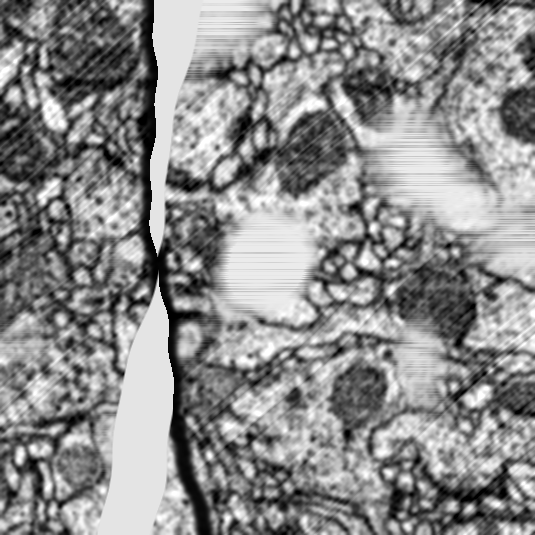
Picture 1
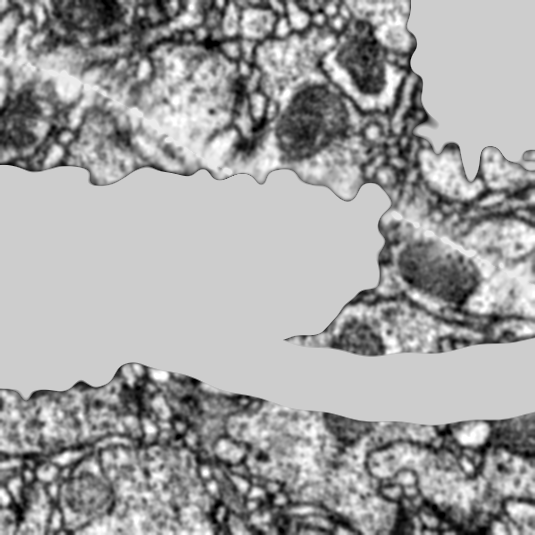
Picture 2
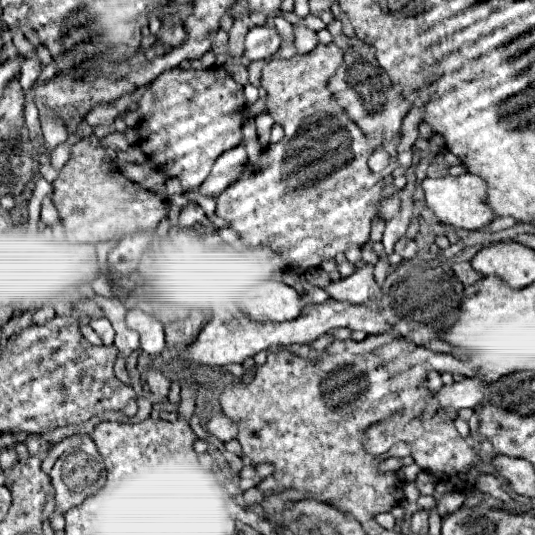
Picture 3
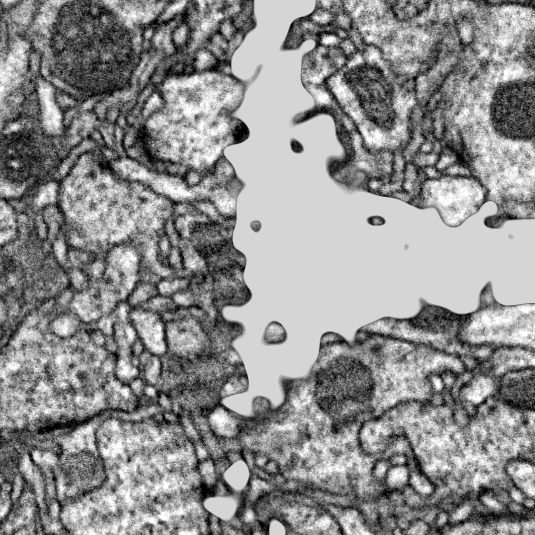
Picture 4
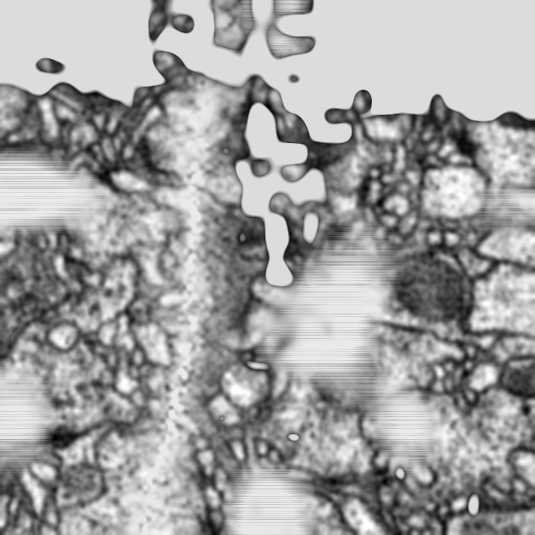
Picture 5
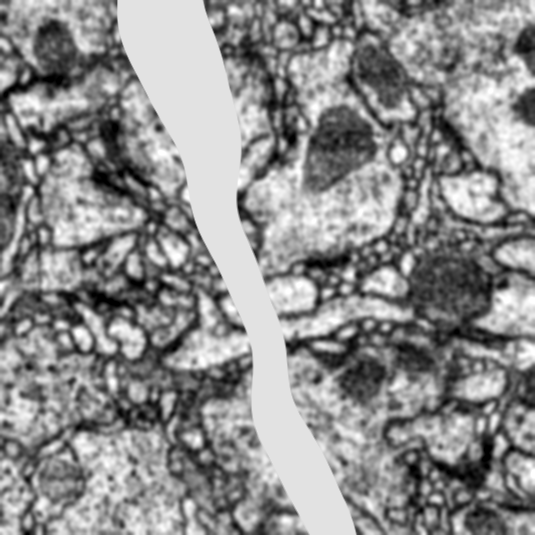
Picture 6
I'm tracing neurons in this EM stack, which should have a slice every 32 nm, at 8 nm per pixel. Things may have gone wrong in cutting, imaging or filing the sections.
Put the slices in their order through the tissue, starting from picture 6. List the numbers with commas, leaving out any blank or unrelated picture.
6, 3, 2, 1, 4, 5

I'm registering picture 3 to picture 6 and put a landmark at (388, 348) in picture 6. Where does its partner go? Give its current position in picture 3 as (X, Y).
(363, 357)

